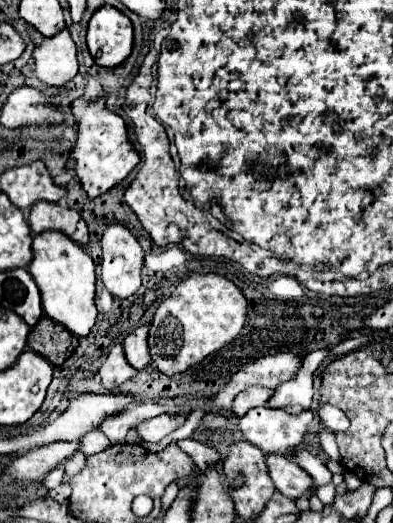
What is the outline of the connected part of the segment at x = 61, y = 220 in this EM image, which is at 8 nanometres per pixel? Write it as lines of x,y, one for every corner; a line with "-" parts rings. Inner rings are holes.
49,202
35,204
29,214
29,226
35,234
49,230
63,232
79,246
87,246
89,242
87,224
83,222
83,218
75,210
65,210
59,204
49,204

